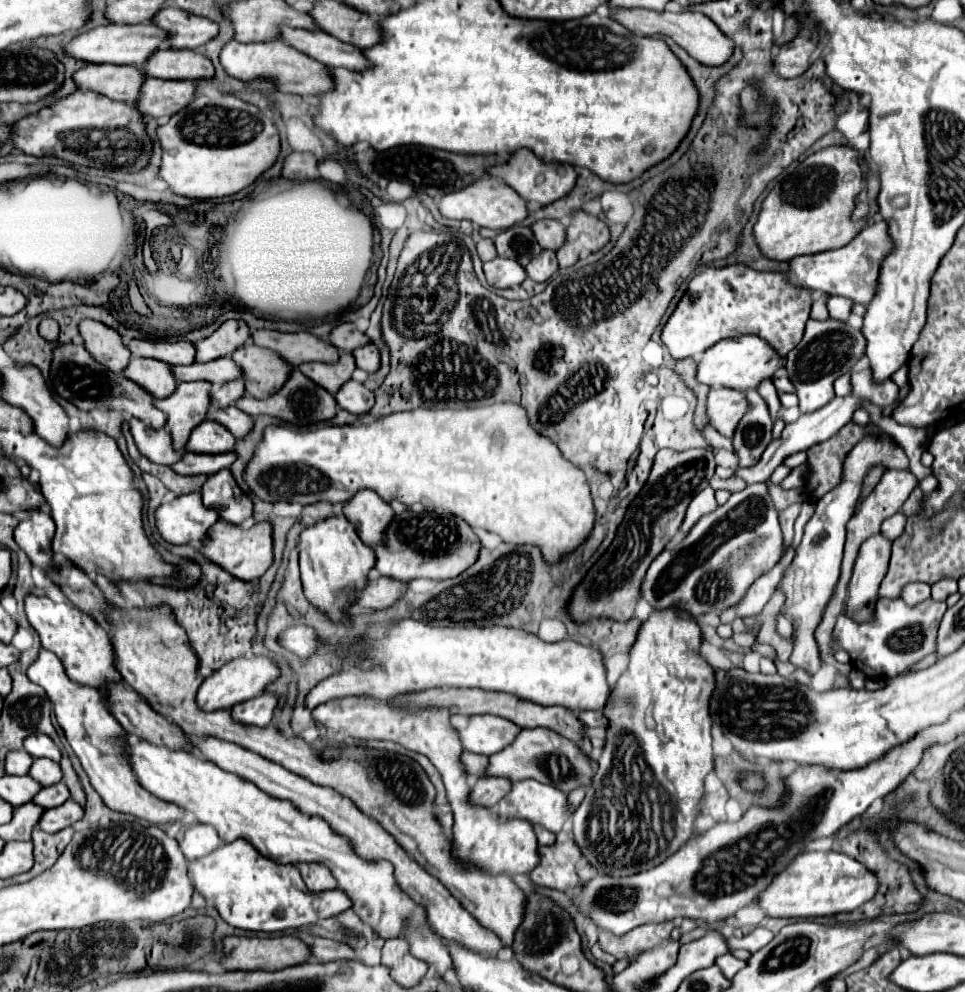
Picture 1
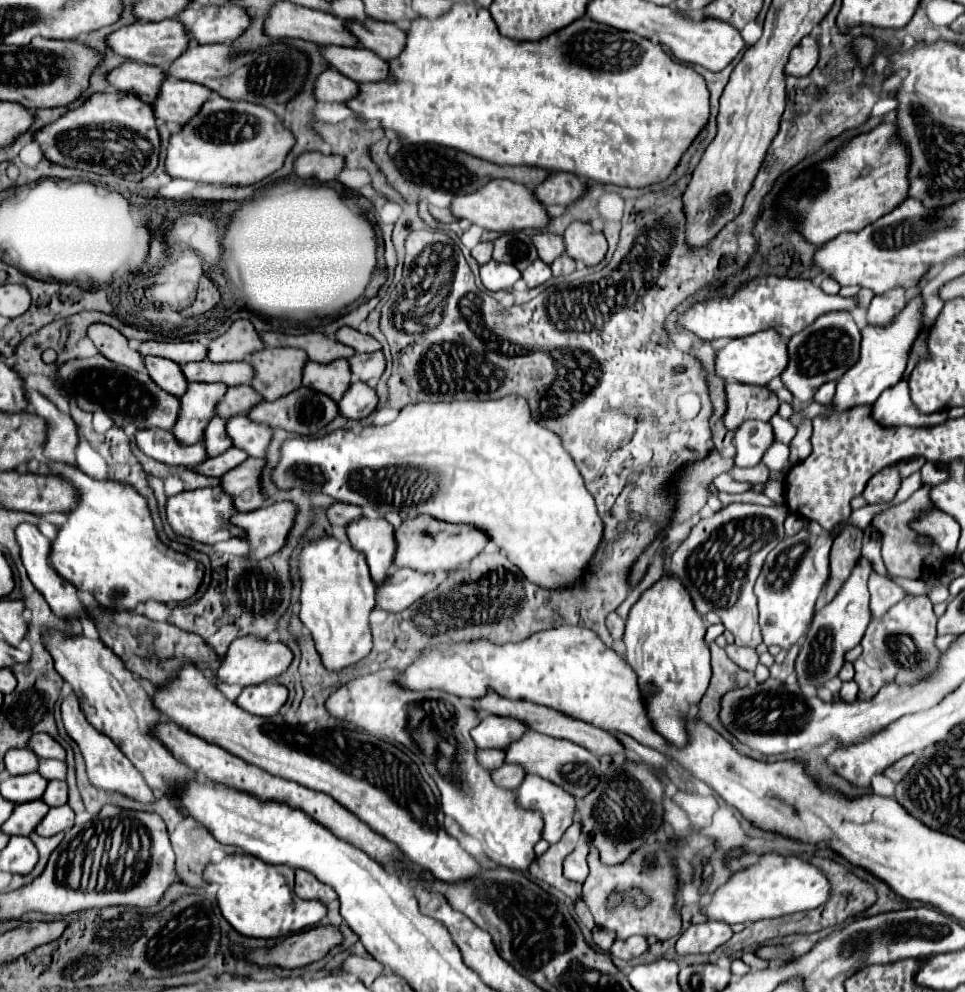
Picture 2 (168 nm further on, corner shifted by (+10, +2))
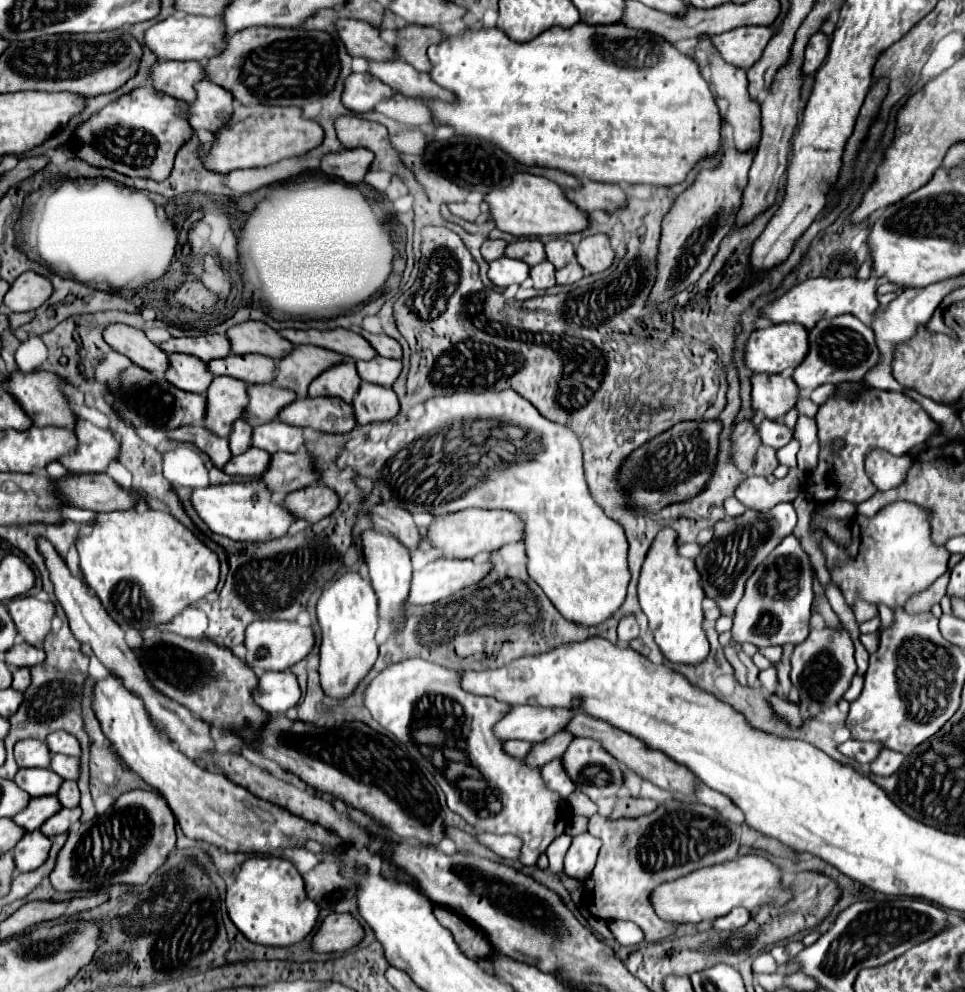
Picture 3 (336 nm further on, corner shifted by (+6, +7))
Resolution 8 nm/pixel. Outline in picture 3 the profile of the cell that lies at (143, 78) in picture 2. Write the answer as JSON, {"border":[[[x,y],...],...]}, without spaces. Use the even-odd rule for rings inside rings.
{"border":[[[162,61],[152,71],[154,89],[170,93],[182,101],[194,101],[194,85],[208,79],[206,69],[200,61]]]}

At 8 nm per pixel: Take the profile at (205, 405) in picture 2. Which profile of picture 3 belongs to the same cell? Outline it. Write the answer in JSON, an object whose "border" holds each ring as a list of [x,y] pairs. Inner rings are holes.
{"border":[[[216,377],[206,391],[208,413],[204,417],[206,429],[218,437],[228,437],[236,419],[242,417],[248,405],[246,383],[234,377]]]}

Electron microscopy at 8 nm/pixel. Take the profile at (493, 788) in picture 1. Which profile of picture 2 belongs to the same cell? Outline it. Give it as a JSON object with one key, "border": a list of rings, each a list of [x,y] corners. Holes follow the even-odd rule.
{"border":[[[502,766],[498,770],[492,772],[492,782],[498,788],[506,788],[506,790],[516,790],[520,786],[520,782],[524,780],[524,772],[520,770],[520,766]]]}

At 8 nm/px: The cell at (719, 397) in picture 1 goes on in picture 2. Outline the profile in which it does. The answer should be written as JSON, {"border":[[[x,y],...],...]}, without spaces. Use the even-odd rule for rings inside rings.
{"border":[[[726,382],[726,414],[722,418],[728,432],[744,420],[764,420],[768,422],[772,414],[778,412],[778,398],[766,386],[748,386],[738,382]]]}

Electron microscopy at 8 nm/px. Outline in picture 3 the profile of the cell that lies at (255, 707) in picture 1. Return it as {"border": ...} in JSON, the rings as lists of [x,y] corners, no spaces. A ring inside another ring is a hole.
{"border":[[[268,671],[260,677],[254,701],[268,713],[286,713],[300,701],[300,687],[292,671]]]}

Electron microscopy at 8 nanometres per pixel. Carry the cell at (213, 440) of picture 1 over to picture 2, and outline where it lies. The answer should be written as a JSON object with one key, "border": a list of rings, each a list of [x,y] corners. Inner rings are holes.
{"border":[[[214,416],[208,422],[208,426],[204,430],[204,436],[202,436],[202,442],[204,442],[204,448],[206,448],[208,456],[218,456],[232,446],[232,440],[228,438],[228,434],[224,430],[224,420],[222,418]]]}

